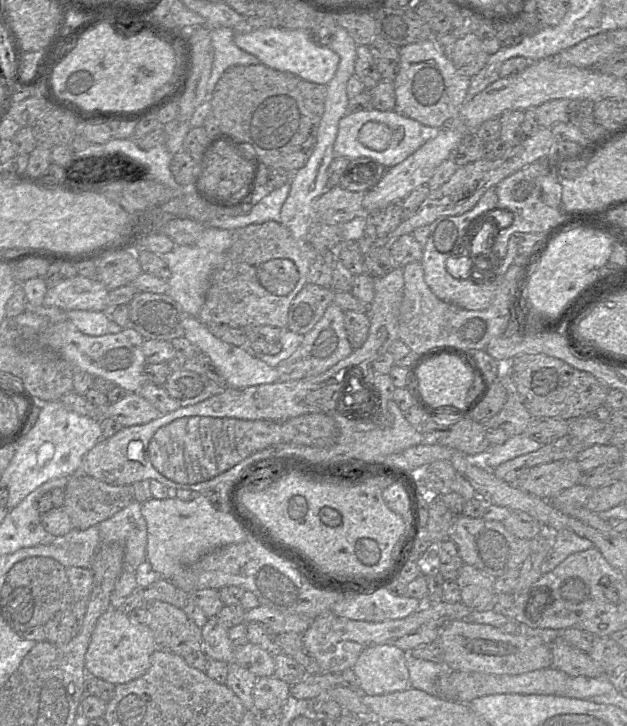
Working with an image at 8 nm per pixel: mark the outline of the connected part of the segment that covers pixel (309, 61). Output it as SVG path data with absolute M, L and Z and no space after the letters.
M279 26L256 30L236 30L234 43L243 51L257 57L261 64L269 68L280 72L289 72L320 85L327 85L332 80L340 62L340 57L330 47L318 46L311 41L308 31L285 29Z

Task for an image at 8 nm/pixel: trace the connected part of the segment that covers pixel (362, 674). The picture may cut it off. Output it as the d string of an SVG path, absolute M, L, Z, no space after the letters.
M390 645L365 648L352 668L361 684L361 693L383 695L410 687L406 652Z

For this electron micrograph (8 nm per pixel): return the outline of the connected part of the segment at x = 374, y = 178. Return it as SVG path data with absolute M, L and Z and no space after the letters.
M368 158L350 160L338 186L350 192L367 192L378 183L385 170Z

